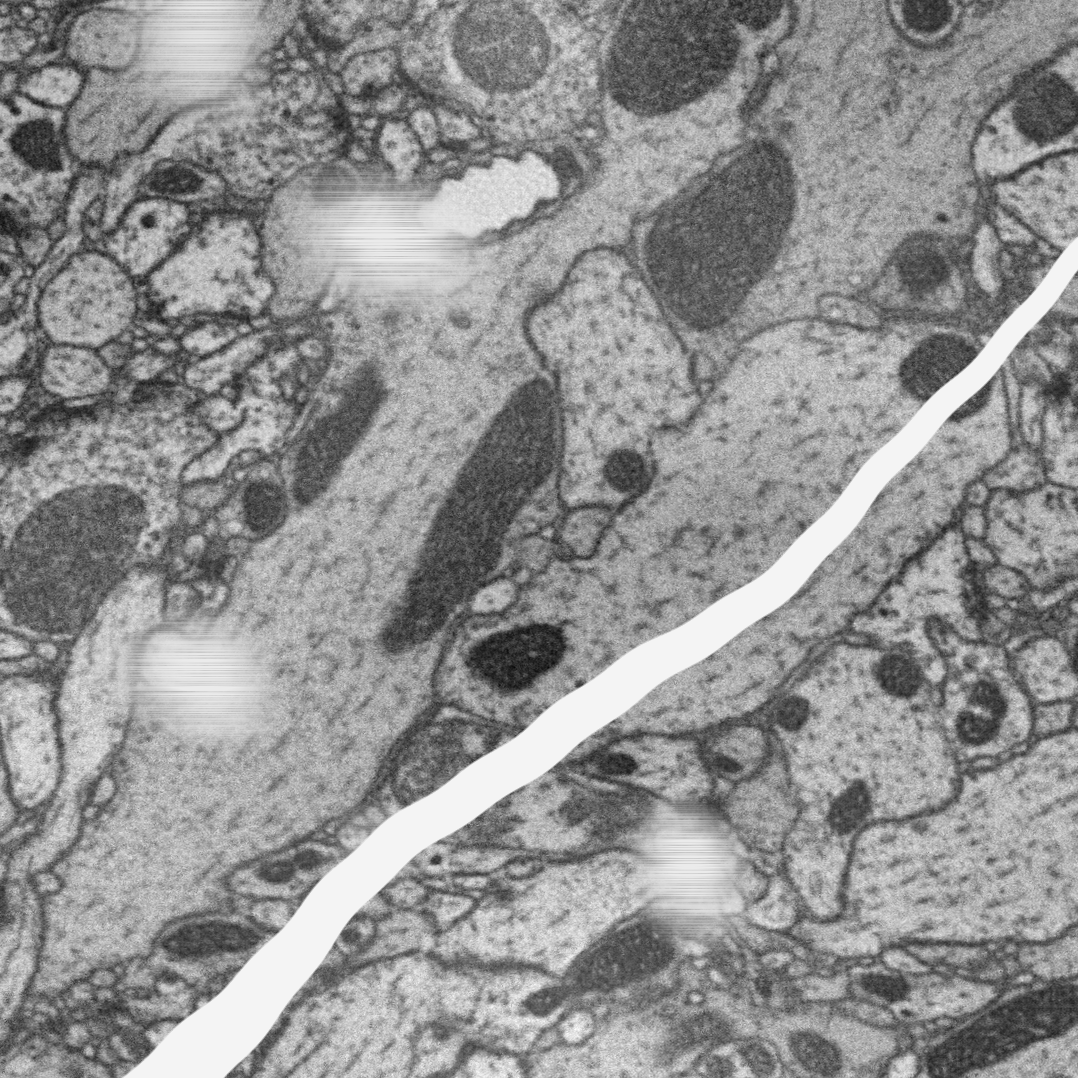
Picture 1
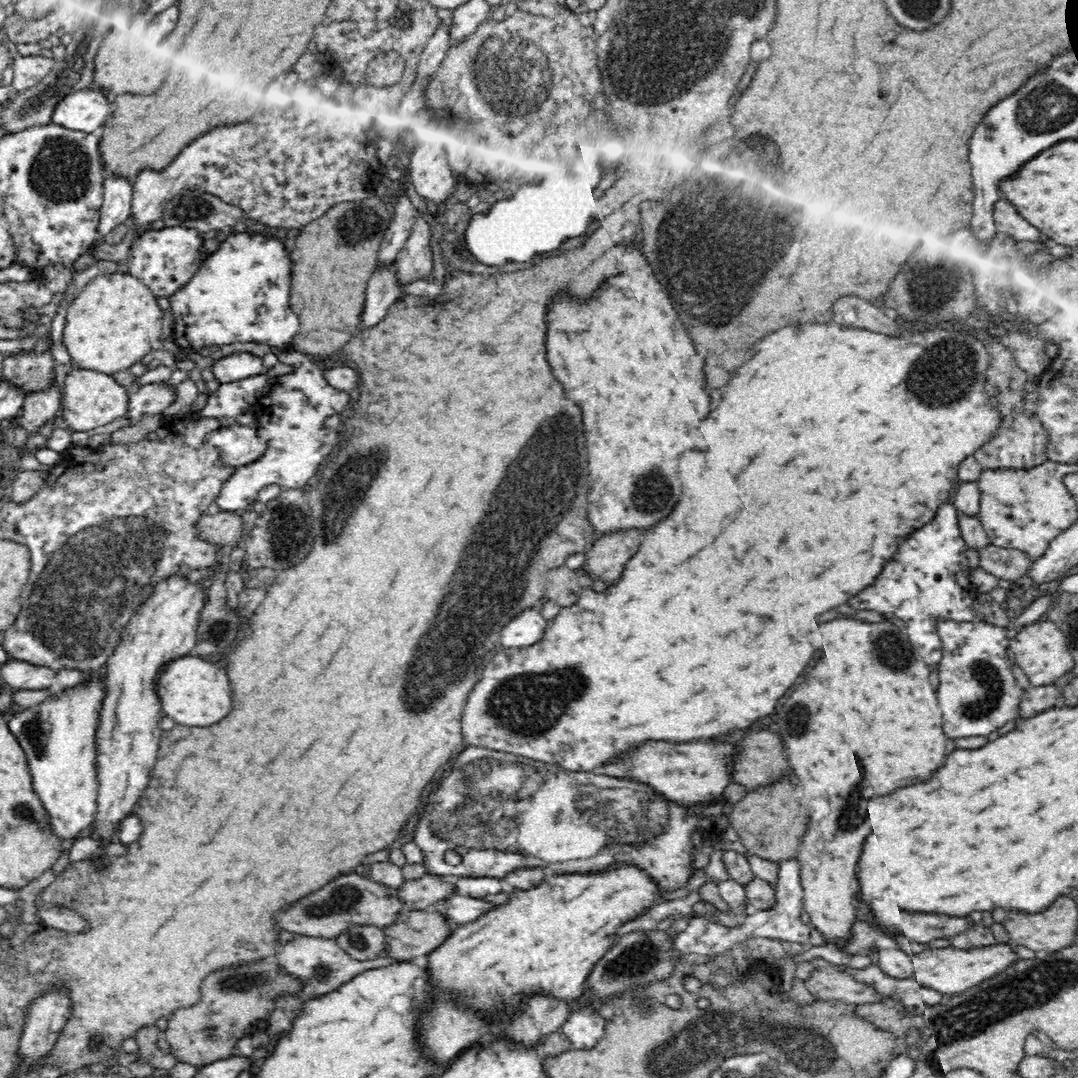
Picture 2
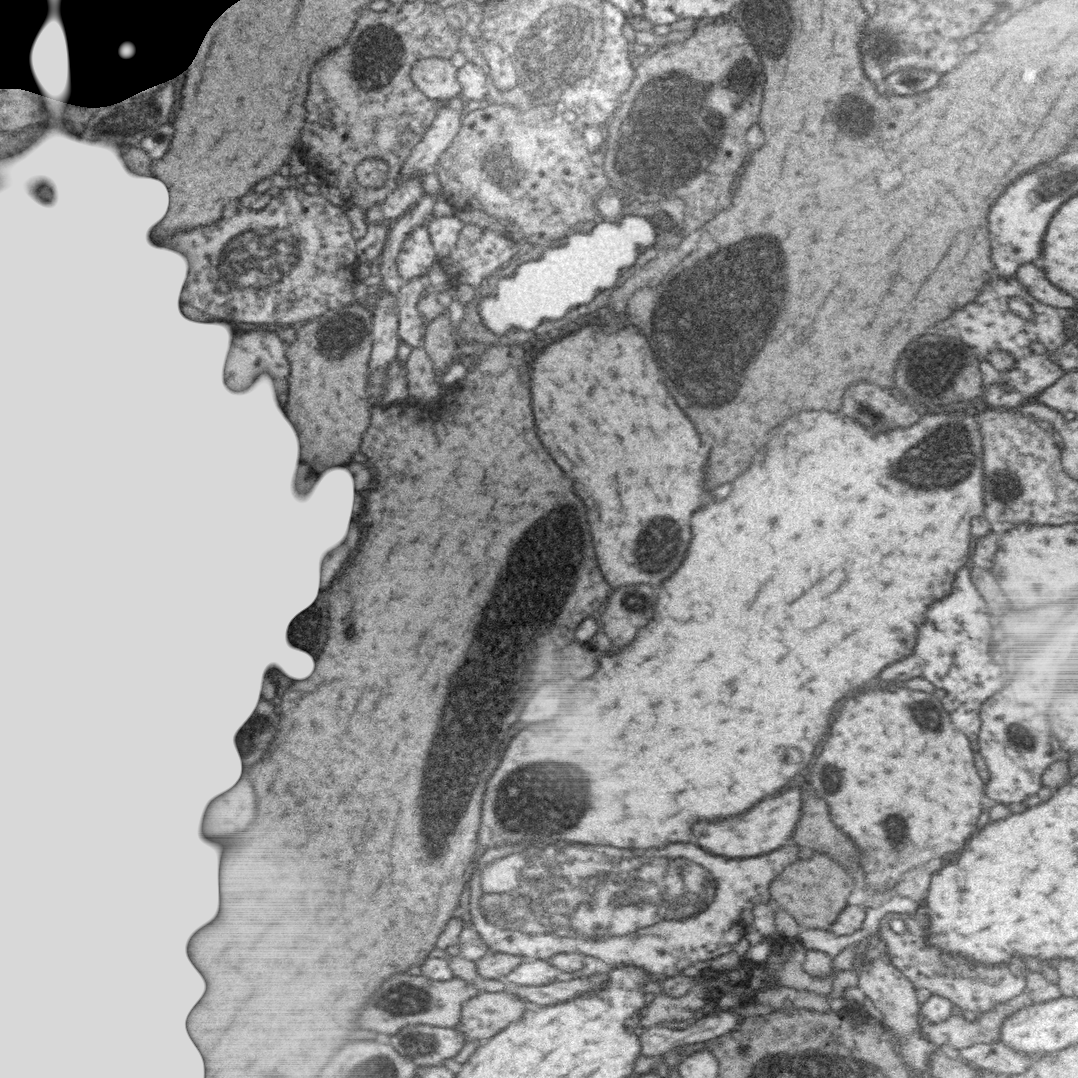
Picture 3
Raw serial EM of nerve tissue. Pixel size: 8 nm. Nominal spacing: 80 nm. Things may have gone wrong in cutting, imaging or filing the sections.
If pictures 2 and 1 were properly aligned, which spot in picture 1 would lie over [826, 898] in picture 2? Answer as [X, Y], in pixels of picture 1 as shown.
[822, 894]

